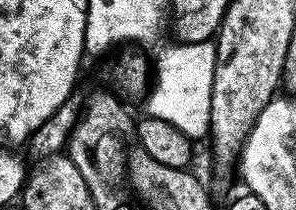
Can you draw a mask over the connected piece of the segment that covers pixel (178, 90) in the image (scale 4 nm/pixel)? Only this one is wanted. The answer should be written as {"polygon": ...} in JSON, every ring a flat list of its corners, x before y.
{"polygon":[[185,41,171,43,160,54,154,57,154,80,147,90,147,116,154,119,166,119,178,131,187,137,199,139,209,132,210,95,214,87,214,71,216,70,216,42]]}

